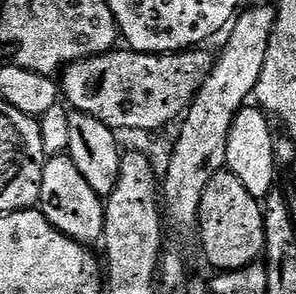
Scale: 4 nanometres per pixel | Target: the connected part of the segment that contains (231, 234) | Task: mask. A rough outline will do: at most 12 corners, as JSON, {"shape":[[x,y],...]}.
{"shape":[[213,174],[198,232],[219,272],[265,252],[260,201],[241,178]]}

